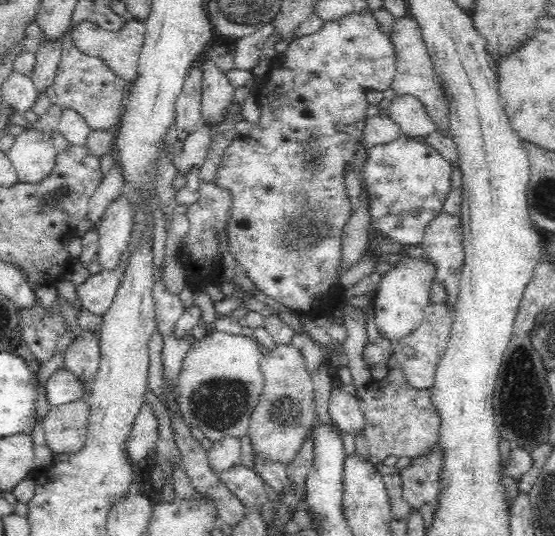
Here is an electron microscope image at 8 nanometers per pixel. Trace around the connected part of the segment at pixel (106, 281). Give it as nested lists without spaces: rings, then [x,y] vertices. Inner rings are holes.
[[[118,270],[88,275],[87,279],[77,284],[75,288],[81,306],[94,314],[103,315],[112,304],[119,276]]]

